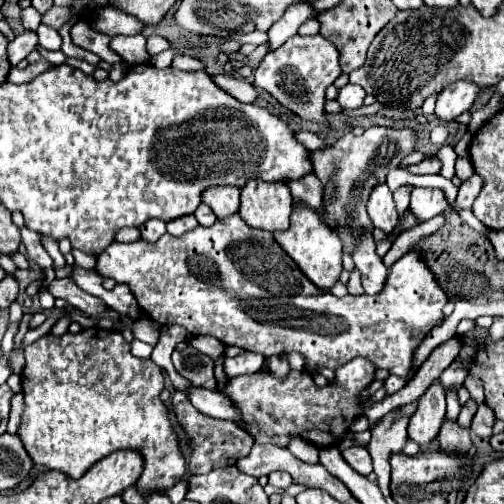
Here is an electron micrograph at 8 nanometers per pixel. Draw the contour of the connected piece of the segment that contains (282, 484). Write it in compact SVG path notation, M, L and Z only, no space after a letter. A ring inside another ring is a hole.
M275 471L268 475L268 483L278 486L278 488L286 488L286 486L293 484L293 479L288 472Z

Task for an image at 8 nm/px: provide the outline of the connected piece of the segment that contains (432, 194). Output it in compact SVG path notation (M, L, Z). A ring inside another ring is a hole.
M414 188L410 194L410 210L416 218L420 218L420 222L442 214L444 206L450 206L450 202L440 188Z

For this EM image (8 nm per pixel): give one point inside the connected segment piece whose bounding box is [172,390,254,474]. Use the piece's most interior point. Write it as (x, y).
(216, 443)

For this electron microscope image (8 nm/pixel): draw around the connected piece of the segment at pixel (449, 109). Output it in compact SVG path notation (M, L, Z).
M460 80L460 82L454 82L450 84L448 88L444 88L436 100L436 110L434 110L434 116L440 120L440 122L452 122L456 120L462 112L470 110L476 96L478 96L480 88L472 82L466 82L466 80Z

